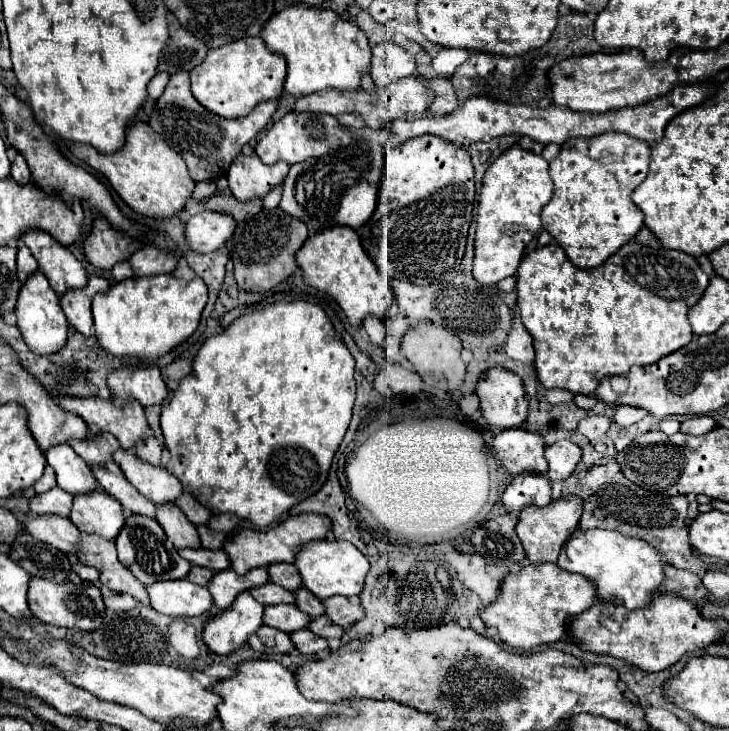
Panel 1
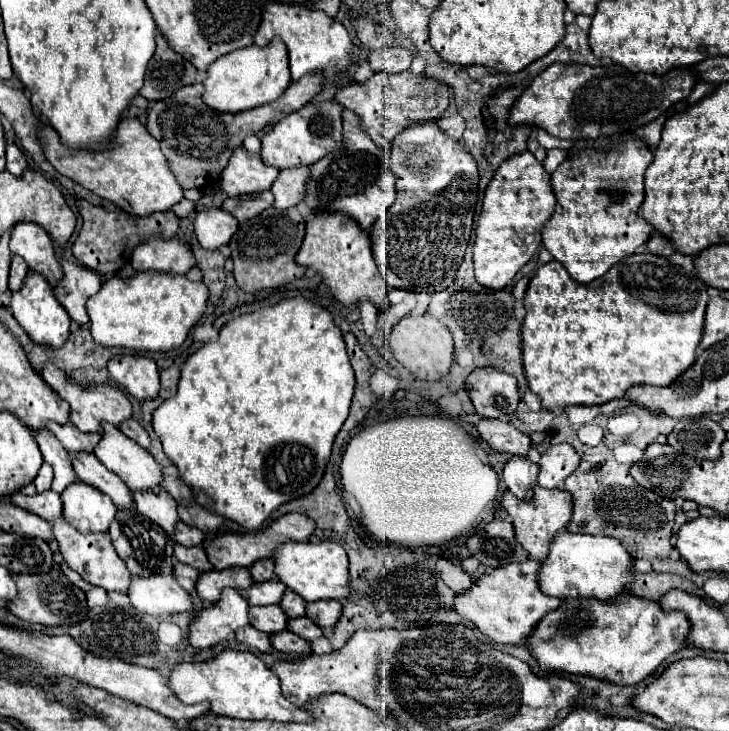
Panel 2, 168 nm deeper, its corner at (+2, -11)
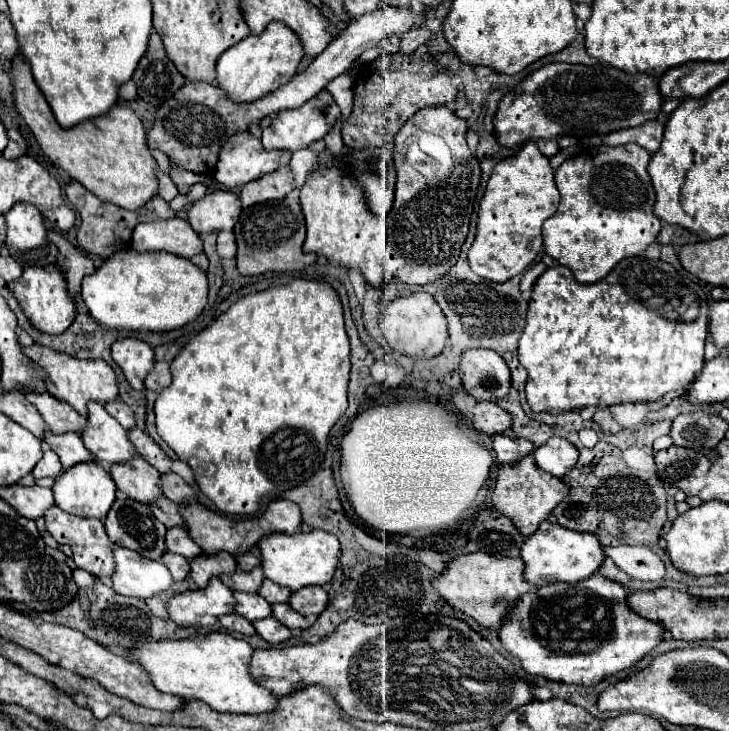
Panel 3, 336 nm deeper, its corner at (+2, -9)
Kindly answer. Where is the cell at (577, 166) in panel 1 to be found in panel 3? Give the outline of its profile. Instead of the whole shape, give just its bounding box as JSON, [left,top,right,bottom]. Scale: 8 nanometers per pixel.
[542,144,660,284]

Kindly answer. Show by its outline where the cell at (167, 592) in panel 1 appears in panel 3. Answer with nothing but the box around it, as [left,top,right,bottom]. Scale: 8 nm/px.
[112,546,174,600]

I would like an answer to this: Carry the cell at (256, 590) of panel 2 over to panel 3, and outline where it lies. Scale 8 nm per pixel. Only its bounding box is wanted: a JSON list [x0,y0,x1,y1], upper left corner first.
[220,568,264,594]

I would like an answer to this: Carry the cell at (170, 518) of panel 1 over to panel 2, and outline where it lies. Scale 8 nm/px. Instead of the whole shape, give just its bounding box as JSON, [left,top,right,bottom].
[132,492,178,536]

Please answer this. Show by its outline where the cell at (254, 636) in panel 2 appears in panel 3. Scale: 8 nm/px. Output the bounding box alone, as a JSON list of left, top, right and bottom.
[220,614,256,636]

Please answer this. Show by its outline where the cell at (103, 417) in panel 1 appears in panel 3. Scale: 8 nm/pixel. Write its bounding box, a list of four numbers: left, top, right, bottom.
[22,344,118,418]

